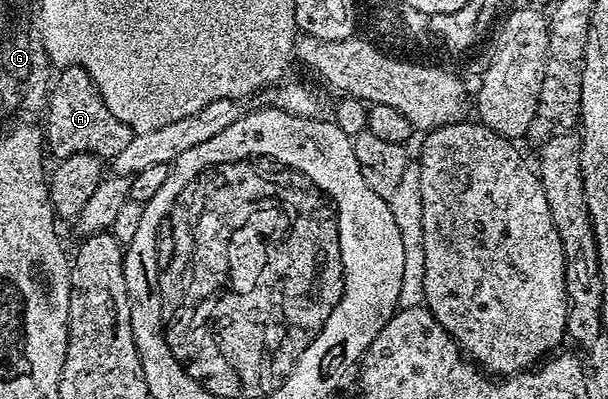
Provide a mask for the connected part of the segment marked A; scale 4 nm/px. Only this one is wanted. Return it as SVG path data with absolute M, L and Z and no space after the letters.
M71 64L69 68L62 68L59 79L59 87L52 98L51 117L43 125L42 131L46 137L46 148L56 158L73 156L74 154L90 154L101 158L111 158L118 155L125 146L132 141L133 130L126 126L126 122L118 122L114 114L106 106L104 99L100 97L100 91L90 78L85 68L79 68L77 64Z

